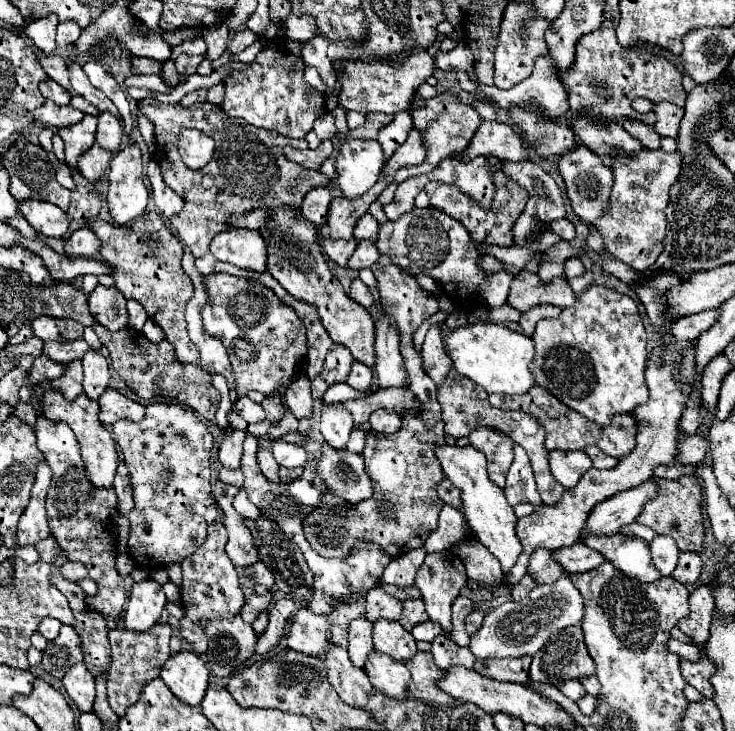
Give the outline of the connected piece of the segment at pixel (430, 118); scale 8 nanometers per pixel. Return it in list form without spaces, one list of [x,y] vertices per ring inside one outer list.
[[[443,93],[443,95],[431,97],[431,99],[423,101],[421,105],[411,103],[409,113],[411,113],[411,117],[415,121],[415,127],[419,127],[419,131],[423,133],[423,143],[425,143],[425,149],[427,149],[427,157],[425,157],[425,161],[421,165],[399,169],[399,173],[395,175],[397,183],[401,183],[401,181],[405,181],[409,177],[431,173],[431,169],[435,169],[435,165],[439,165],[441,159],[451,157],[453,153],[461,153],[463,149],[467,149],[467,145],[469,145],[475,129],[479,127],[479,119],[481,119],[479,113],[473,107],[463,105],[451,93]]]

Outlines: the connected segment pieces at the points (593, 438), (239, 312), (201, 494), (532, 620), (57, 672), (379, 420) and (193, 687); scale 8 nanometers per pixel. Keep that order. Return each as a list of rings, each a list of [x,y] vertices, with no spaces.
[[[533,385],[527,393],[515,395],[515,397],[493,393],[493,395],[489,395],[489,403],[493,407],[499,407],[499,409],[523,411],[527,415],[533,415],[545,427],[545,433],[547,433],[545,447],[547,447],[547,451],[553,451],[553,449],[575,451],[575,449],[585,449],[587,445],[597,445],[599,449],[603,449],[611,457],[623,457],[623,455],[631,453],[631,449],[635,449],[637,427],[635,427],[633,415],[629,415],[629,413],[615,415],[611,425],[595,425],[595,421],[587,421],[587,417],[583,417],[579,413],[571,413],[571,409],[567,409],[567,405],[563,405],[557,397],[547,393],[539,385]]]
[[[211,273],[203,277],[203,283],[207,287],[207,303],[201,307],[201,317],[203,317],[203,331],[211,333],[213,337],[221,339],[229,353],[229,361],[235,373],[237,381],[237,393],[245,395],[249,389],[257,389],[265,395],[271,395],[273,391],[285,393],[295,365],[307,355],[307,337],[305,337],[305,327],[301,319],[295,315],[295,311],[287,305],[283,305],[275,293],[259,283],[249,283],[233,275],[223,275],[223,273]]]
[[[151,403],[147,405],[145,419],[139,423],[117,421],[113,425],[113,437],[121,447],[125,465],[131,475],[135,507],[129,513],[131,533],[129,533],[129,553],[139,567],[145,571],[161,569],[167,563],[181,563],[191,557],[199,545],[205,541],[207,525],[219,517],[211,493],[211,469],[209,457],[213,447],[213,437],[207,425],[187,407],[177,403]]]
[[[567,575],[559,577],[551,585],[535,587],[523,601],[505,601],[485,615],[483,627],[471,635],[469,649],[477,659],[489,657],[523,657],[537,653],[543,643],[569,625],[577,625],[583,619],[583,597]]]
[[[63,625],[59,637],[55,641],[47,643],[41,665],[49,675],[61,679],[71,665],[83,661],[81,655],[83,655],[83,651],[79,649],[79,635],[75,633],[75,629],[71,625]]]
[[[377,409],[371,419],[371,429],[379,433],[397,433],[401,429],[401,417],[395,417],[395,413],[387,413],[385,409]]]
[[[181,651],[167,659],[161,679],[177,699],[187,705],[199,705],[209,685],[209,671],[199,655]]]

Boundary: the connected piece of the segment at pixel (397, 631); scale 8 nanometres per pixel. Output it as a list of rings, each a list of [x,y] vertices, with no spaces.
[[[386,619],[373,623],[373,647],[395,661],[407,661],[407,657],[413,657],[417,651],[411,632],[403,629],[398,621]]]

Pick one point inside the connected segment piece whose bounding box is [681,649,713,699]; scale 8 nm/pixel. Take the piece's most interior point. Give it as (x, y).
(697, 675)

